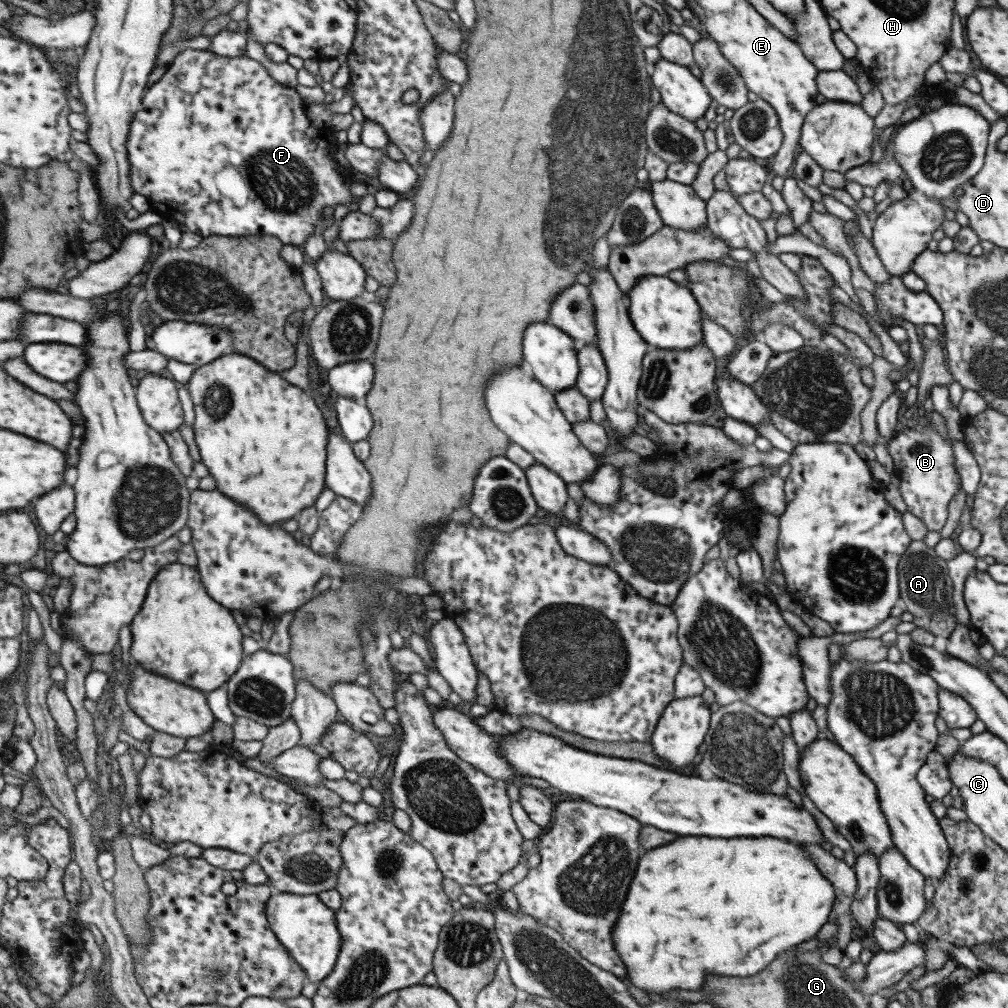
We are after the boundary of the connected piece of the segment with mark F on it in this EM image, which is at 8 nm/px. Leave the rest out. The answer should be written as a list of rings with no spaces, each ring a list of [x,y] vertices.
[[[185,49],[181,51],[171,63],[166,64],[163,76],[149,86],[141,97],[141,109],[139,109],[129,123],[129,135],[127,135],[126,151],[129,161],[128,179],[133,187],[133,192],[145,197],[149,202],[149,210],[162,215],[162,221],[173,221],[178,225],[183,224],[189,232],[201,237],[209,235],[269,235],[278,238],[282,244],[292,244],[299,248],[303,246],[305,238],[311,233],[317,219],[321,217],[323,208],[332,210],[337,205],[351,205],[353,195],[349,191],[352,183],[348,170],[340,167],[333,155],[337,152],[338,143],[335,132],[330,126],[313,126],[308,120],[304,103],[293,88],[281,86],[275,82],[261,64],[243,56],[219,56],[214,52],[204,50]]]

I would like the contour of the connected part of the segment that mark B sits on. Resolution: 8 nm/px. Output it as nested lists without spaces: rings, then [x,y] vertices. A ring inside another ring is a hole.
[[[922,423],[914,429],[897,432],[886,444],[897,472],[897,486],[906,511],[918,518],[929,530],[940,531],[947,518],[947,504],[960,488],[959,477],[953,467],[951,441],[935,431],[931,423]]]

